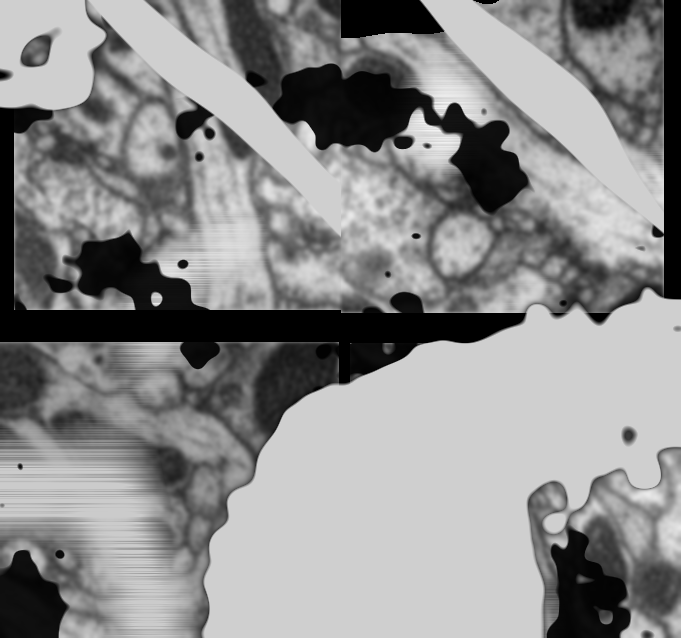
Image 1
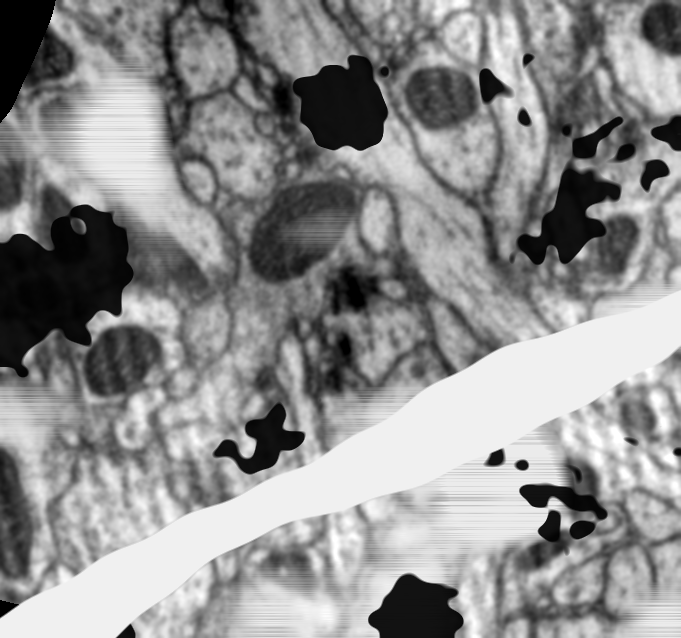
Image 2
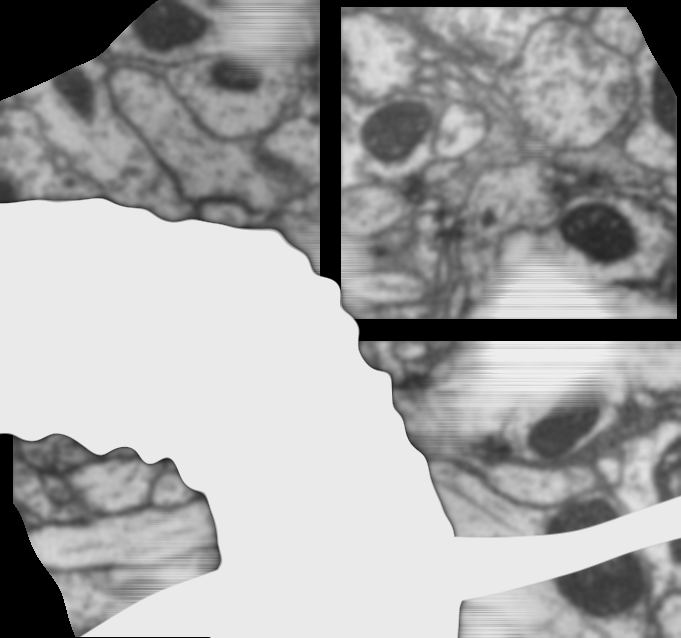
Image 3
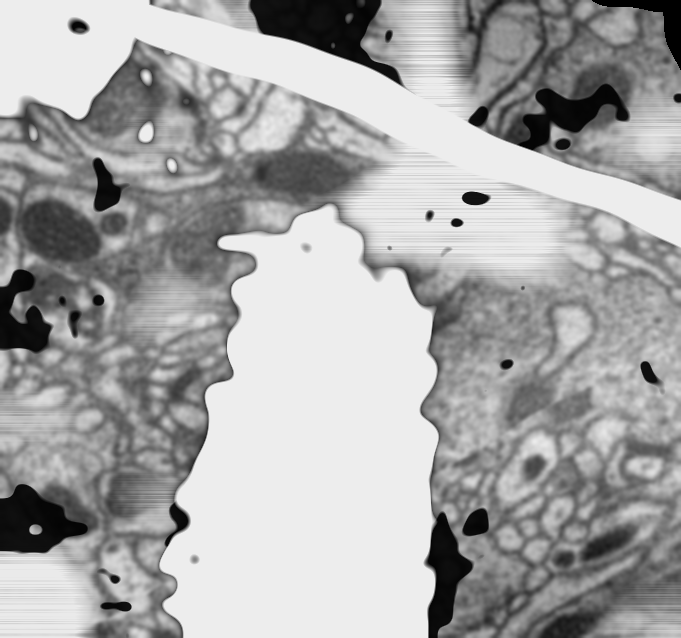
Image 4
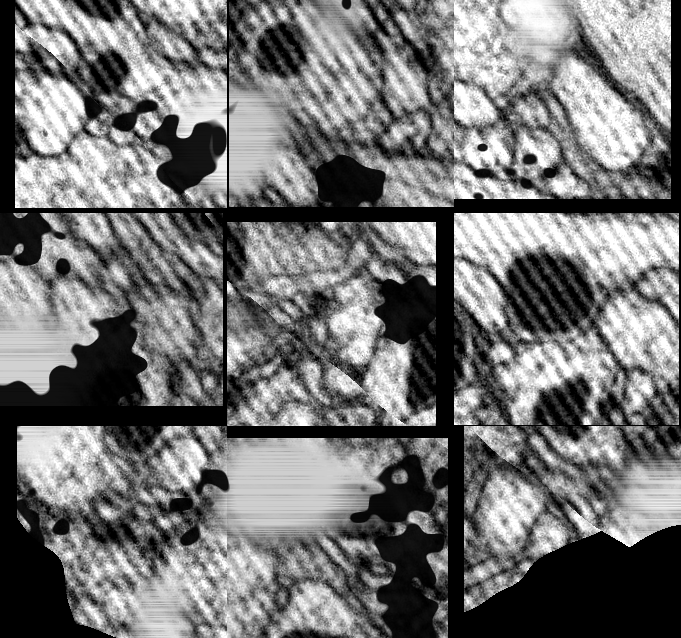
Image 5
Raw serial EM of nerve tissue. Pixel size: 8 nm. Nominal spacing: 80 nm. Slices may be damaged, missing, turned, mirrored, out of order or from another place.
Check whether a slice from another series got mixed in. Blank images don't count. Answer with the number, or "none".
4

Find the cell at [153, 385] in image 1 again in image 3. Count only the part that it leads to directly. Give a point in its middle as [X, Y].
[225, 216]

